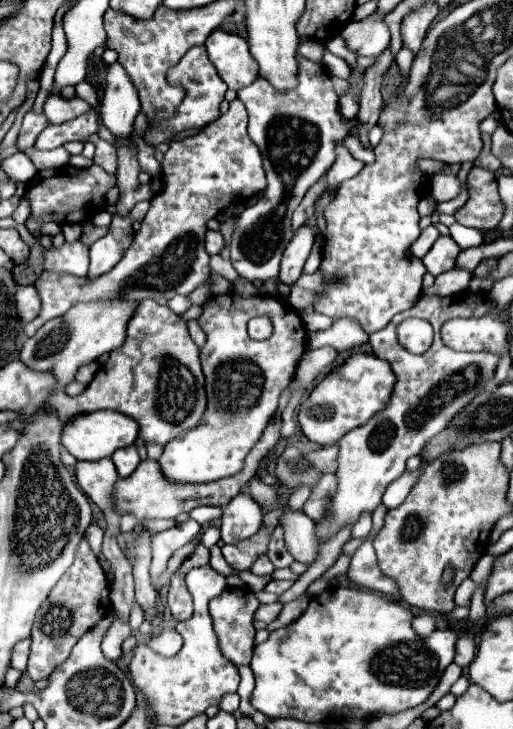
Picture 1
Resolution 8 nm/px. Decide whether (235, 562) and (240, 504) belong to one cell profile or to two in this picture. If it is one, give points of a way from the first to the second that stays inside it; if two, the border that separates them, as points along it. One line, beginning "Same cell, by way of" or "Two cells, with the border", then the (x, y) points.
Two cells, with the border (225, 544), (237, 544), (240, 543), (242, 540), (247, 540), (248, 538), (250, 538), (250, 536), (256, 535), (256, 532), (259, 531), (263, 523)

